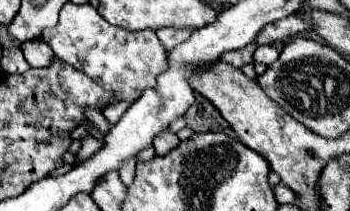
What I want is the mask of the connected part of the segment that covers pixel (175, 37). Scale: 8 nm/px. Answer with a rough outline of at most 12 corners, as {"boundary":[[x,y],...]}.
{"boundary":[[174,27],[158,29],[156,35],[166,51],[186,41],[192,31]]}

